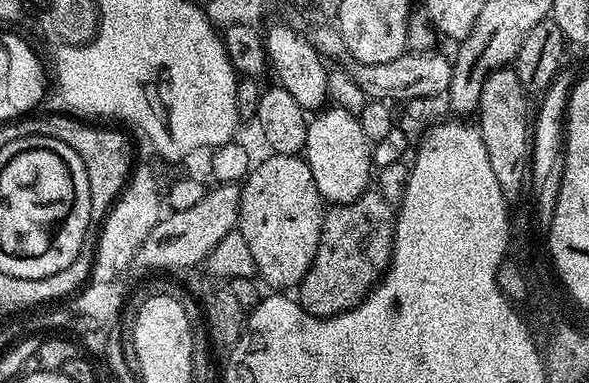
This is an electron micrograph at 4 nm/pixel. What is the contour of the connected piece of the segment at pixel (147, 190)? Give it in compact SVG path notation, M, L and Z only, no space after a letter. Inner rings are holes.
M137 167L102 221L100 241L96 247L96 262L91 274L95 280L108 281L108 277L112 277L114 272L120 273L124 264L128 264L128 256L132 256L132 252L138 252L142 242L146 242L150 230L162 218L160 204L162 208L162 188L160 192L155 174L148 168Z

